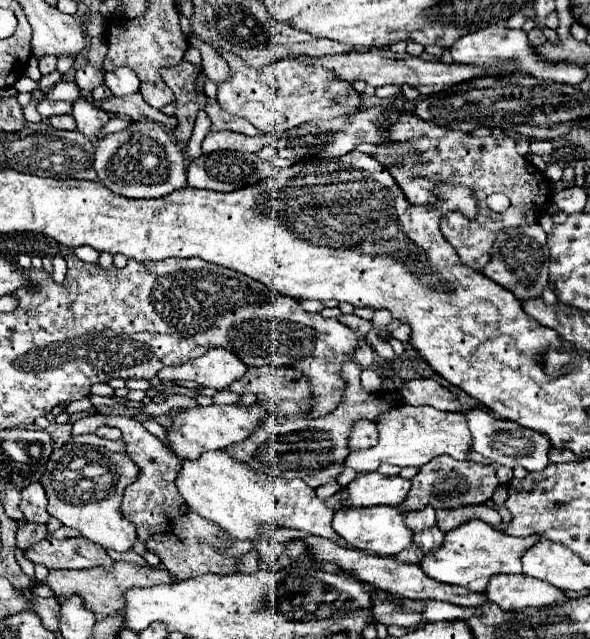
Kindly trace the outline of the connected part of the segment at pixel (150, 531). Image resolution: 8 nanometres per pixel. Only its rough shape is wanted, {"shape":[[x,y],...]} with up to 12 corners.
{"shape":[[83,416],[73,434],[121,430],[139,478],[123,514],[179,580],[233,574],[231,538],[191,512],[181,460],[141,422]]}

